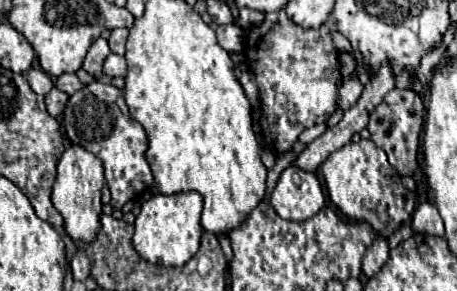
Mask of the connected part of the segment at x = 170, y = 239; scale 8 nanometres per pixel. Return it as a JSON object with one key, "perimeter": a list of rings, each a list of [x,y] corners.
{"perimeter":[[[181,192],[181,194],[157,194],[147,200],[141,208],[141,214],[135,220],[135,234],[133,234],[133,248],[137,254],[151,262],[163,266],[183,266],[197,254],[199,240],[201,240],[201,210],[203,198],[197,192]]]}

